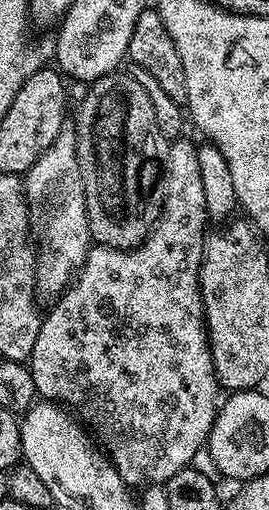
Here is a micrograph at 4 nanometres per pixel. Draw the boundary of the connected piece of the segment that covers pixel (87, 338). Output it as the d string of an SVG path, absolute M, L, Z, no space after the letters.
M177 137L169 143L169 152L164 157L163 178L159 184L161 194L161 215L153 226L153 232L147 236L144 243L131 247L127 251L116 251L113 247L104 245L90 246L87 257L80 271L61 292L53 307L41 320L39 337L35 337L35 349L29 354L27 366L33 372L35 389L42 400L58 404L68 409L92 434L98 444L107 454L110 462L119 473L119 477L130 489L144 489L154 485L164 485L168 479L175 477L185 467L192 464L195 453L204 448L209 441L209 434L217 416L219 384L215 365L209 348L209 332L205 329L205 310L201 300L199 273L205 252L207 230L205 223L210 222L207 205L203 199L203 173L199 173L199 157L197 147L186 137Z

